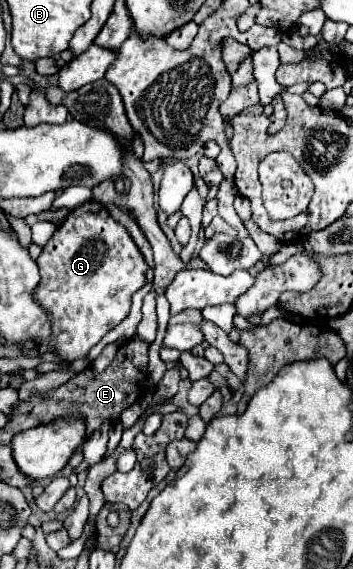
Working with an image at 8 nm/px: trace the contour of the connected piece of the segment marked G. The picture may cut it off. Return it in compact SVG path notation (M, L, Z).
M95 200L71 210L63 228L57 228L43 246L37 266L41 282L35 296L51 314L51 352L67 362L85 358L107 332L121 324L131 310L131 296L147 282L143 254L129 232Z

